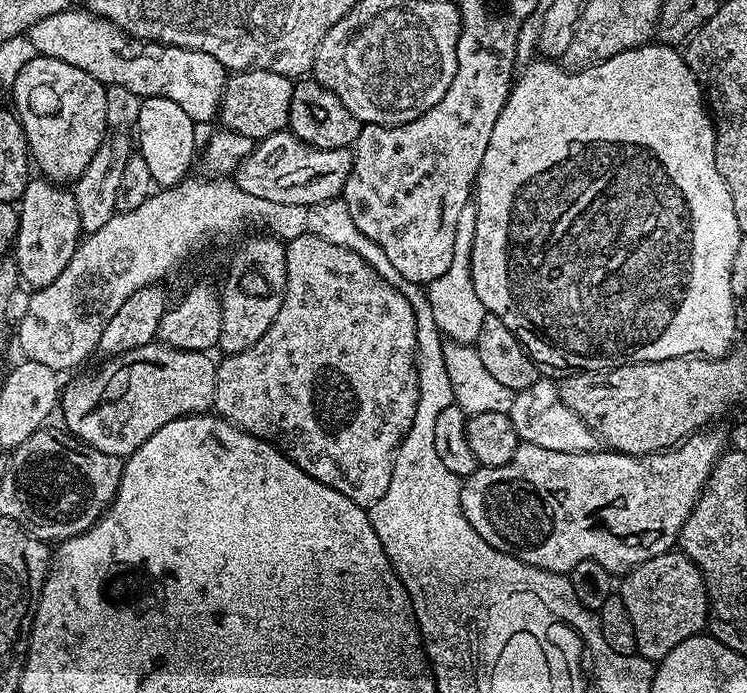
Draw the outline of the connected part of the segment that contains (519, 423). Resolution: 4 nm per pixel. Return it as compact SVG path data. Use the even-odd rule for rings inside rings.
M541 378L512 397L511 409L507 412L515 432L525 444L543 449L558 450L559 453L592 452L599 447L596 435L569 407L562 402L557 385Z

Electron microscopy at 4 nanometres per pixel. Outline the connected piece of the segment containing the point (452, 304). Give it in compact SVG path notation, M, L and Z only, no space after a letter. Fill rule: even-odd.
M469 200L458 214L457 229L454 232L454 258L451 259L450 267L445 274L436 278L426 288L428 305L431 306L441 335L458 344L475 343L478 332L482 328L482 322L488 315L473 284L472 254L476 230L477 206L475 201Z

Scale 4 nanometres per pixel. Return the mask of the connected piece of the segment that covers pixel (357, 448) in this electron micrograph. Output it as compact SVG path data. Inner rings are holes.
M305 234L287 241L286 254L286 290L282 298L282 306L278 310L278 318L270 322L270 330L241 352L233 352L223 357L216 366L216 381L214 382L214 402L212 408L215 415L228 420L235 428L242 429L259 440L267 440L279 452L282 452L294 466L298 466L310 478L338 490L338 494L346 494L350 502L361 506L370 506L386 494L386 486L390 486L392 463L396 457L396 449L400 440L408 432L412 424L416 403L420 397L420 387L416 381L416 312L410 302L400 293L399 287L387 284L366 261L354 250L328 242L326 238L318 238Z

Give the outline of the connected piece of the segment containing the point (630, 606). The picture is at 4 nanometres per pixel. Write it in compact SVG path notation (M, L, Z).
M669 550L642 562L637 568L631 569L619 581L618 594L630 613L630 622L634 622L634 638L636 639L636 652L653 662L662 661L670 650L680 642L691 636L701 635L708 622L708 591L704 585L702 574L698 566L689 556L679 550Z

